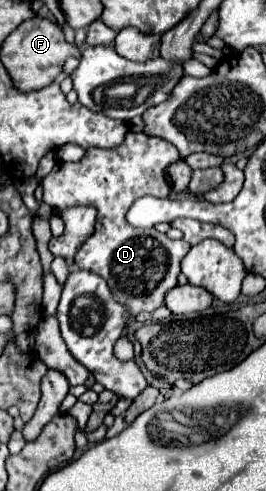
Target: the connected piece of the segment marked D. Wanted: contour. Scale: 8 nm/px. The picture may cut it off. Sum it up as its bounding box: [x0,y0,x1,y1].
[42,131,190,315]

